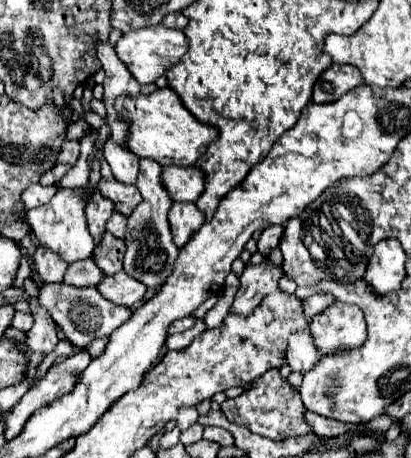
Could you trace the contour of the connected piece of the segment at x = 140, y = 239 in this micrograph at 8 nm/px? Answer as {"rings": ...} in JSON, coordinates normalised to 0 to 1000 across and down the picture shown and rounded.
{"rings":[[[338,349],[343,371],[333,384],[333,410],[348,428],[348,441],[324,459],[309,485],[309,507],[304,507],[304,559],[299,559],[299,590],[324,603],[328,611],[348,616],[358,629],[382,629],[397,624],[406,603],[421,594],[426,563],[436,555],[436,541],[416,528],[416,507],[411,507],[411,485],[406,485],[406,459],[416,454],[421,437],[411,432],[406,415],[392,402],[392,362],[377,349]]]}

